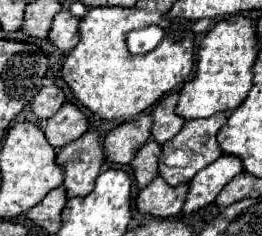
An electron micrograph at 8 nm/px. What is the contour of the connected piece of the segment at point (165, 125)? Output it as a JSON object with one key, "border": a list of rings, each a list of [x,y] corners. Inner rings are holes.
{"border":[[[177,92],[175,94],[169,94],[165,96],[151,112],[153,116],[153,126],[151,126],[151,138],[157,142],[157,144],[163,144],[167,142],[169,138],[173,138],[181,126],[185,124],[185,120],[181,120],[177,114],[175,114],[175,106],[177,106]]]}

